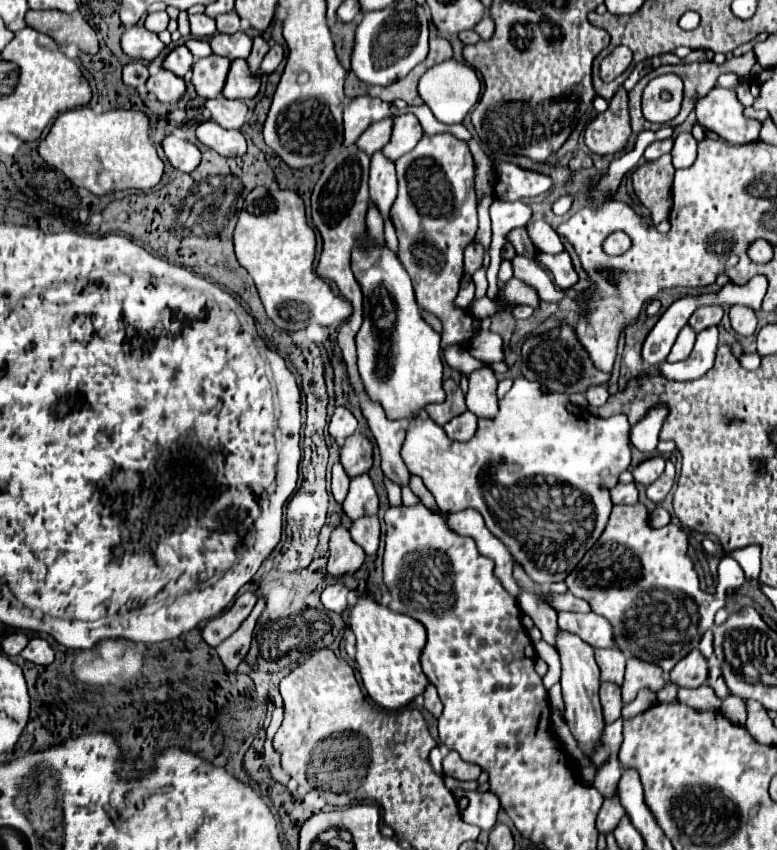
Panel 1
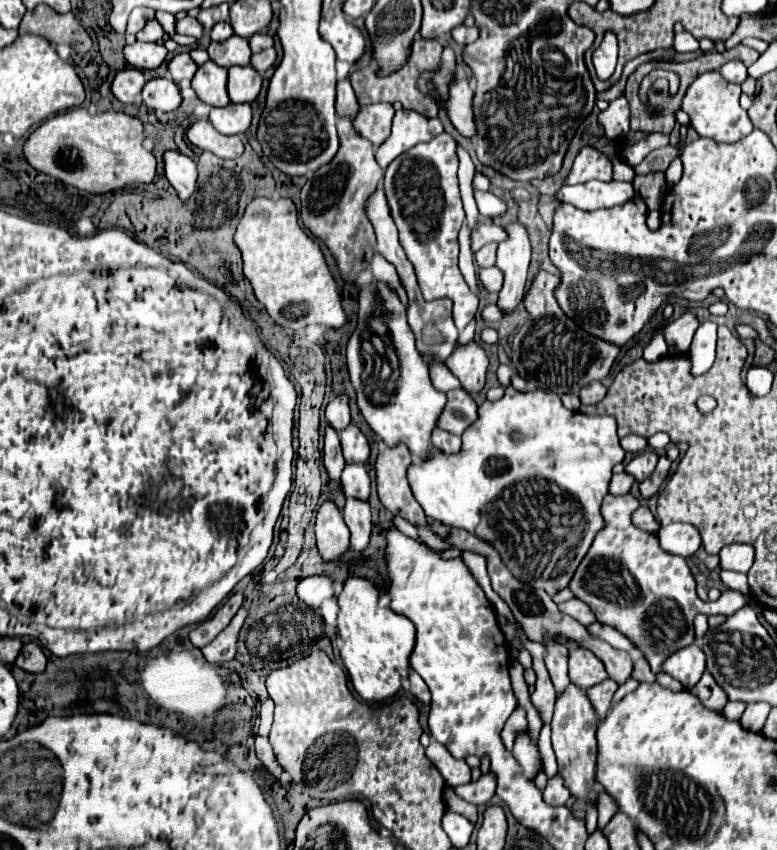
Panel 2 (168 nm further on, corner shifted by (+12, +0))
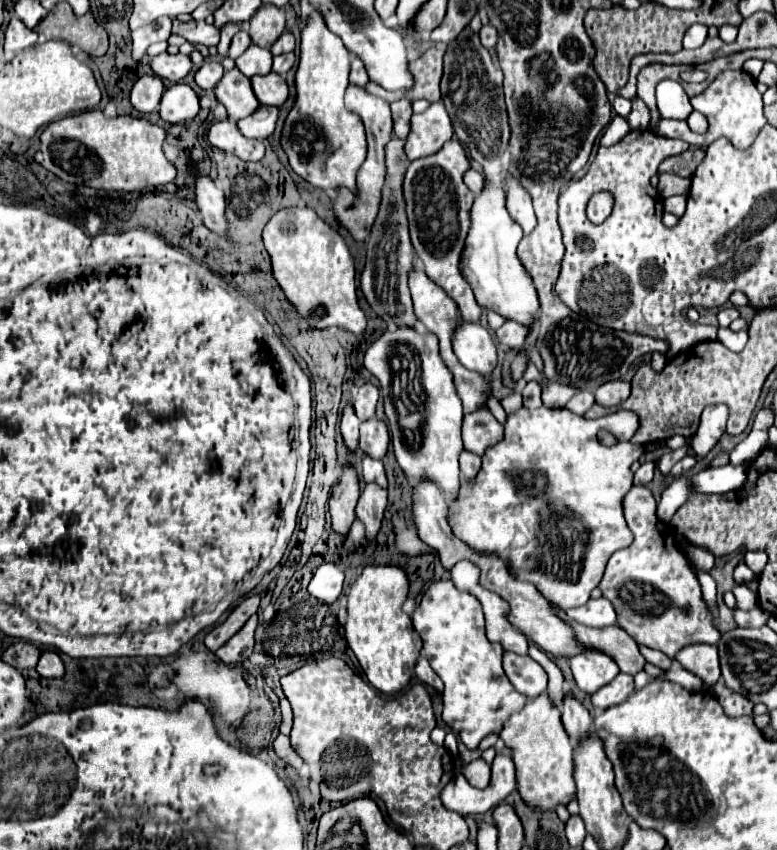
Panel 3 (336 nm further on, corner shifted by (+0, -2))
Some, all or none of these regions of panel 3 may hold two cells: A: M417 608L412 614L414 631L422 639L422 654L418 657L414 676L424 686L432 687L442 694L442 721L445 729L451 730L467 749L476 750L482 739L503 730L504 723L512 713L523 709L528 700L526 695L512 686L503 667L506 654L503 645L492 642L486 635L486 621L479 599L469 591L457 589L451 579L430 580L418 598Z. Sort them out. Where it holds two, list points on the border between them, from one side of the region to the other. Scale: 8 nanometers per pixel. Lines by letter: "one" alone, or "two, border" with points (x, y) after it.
A: two, border (421, 654), (443, 683), (442, 693)

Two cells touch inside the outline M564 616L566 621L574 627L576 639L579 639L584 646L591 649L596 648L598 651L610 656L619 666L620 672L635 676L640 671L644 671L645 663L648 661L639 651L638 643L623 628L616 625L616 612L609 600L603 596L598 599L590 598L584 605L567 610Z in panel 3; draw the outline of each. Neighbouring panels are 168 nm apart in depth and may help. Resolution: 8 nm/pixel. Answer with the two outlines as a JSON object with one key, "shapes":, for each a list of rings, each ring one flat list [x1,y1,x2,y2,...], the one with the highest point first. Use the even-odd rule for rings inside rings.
{"shapes":[[[603,596,598,599,590,598,584,605,570,608,564,616,591,628,603,628,616,624,616,612,613,604]],[[566,618,566,621,574,627,574,630,576,631,576,639,579,639,581,644,591,649,596,648,598,651,610,656,610,658,612,658,619,666,620,672,635,676,640,671,644,671,645,663,648,661,645,660,642,652,639,651,638,643,636,643,635,640,633,640,633,638,627,634,626,631,624,631,623,628,618,627,616,624,603,628,591,628,581,625,568,618]]]}

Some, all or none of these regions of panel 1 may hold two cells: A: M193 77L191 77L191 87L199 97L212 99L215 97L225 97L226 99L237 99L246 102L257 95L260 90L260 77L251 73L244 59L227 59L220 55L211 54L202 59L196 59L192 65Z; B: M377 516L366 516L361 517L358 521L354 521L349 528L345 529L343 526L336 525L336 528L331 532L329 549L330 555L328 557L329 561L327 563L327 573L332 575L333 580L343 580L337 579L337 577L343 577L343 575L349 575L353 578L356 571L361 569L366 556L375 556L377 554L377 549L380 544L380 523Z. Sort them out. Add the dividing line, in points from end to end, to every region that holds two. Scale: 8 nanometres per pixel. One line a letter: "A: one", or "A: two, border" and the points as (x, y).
A: two, border (230, 60), (226, 77), (220, 90), (222, 95)
B: two, border (349, 530), (350, 538), (366, 555)

